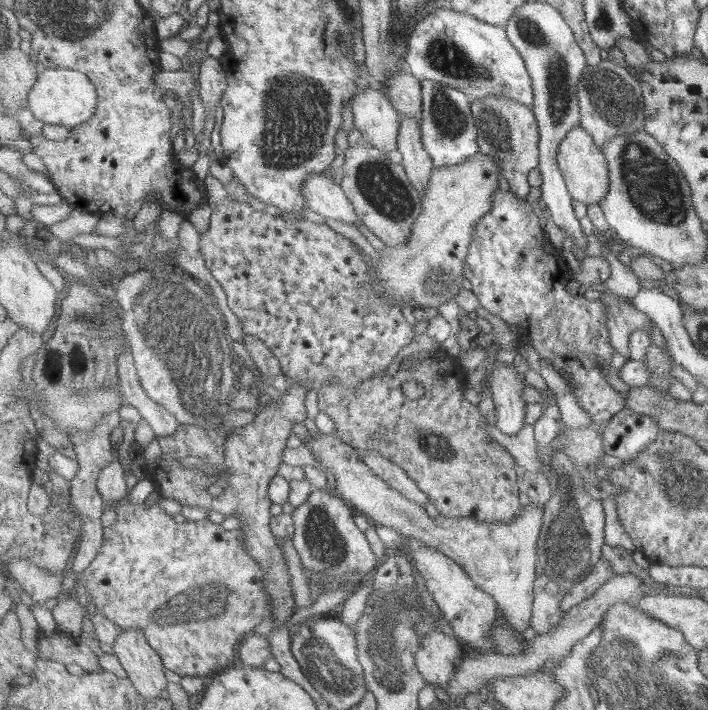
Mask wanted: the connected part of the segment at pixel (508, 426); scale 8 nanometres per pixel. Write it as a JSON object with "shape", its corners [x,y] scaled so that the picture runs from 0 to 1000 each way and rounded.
{"shape":[[[702,508],[698,511],[692,542],[696,549],[696,568],[701,577],[701,601],[713,611],[729,614],[739,604],[742,583],[744,583],[744,566],[739,561],[742,530],[736,530],[722,513],[712,513]]]}

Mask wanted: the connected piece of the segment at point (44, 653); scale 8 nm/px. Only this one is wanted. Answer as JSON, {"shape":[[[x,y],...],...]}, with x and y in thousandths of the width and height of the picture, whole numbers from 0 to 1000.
{"shape":[[[75,890],[75,894],[54,897],[55,921],[54,927],[73,928],[85,935],[109,935],[116,941],[120,949],[147,946],[138,935],[137,924],[117,904],[102,899],[102,906],[86,904],[83,894]]]}

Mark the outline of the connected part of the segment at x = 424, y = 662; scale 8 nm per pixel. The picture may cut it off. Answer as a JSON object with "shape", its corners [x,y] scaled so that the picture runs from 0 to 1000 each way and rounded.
{"shape":[[[614,887],[600,899],[588,918],[592,946],[605,962],[617,966],[633,965],[651,931],[653,908],[644,896]]]}

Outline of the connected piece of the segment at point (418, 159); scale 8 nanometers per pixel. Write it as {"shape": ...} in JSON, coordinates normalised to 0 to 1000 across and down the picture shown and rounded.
{"shape":[[[569,163],[565,177],[562,211],[569,220],[568,232],[597,279],[609,255],[613,225],[597,203],[592,170],[586,165]]]}

